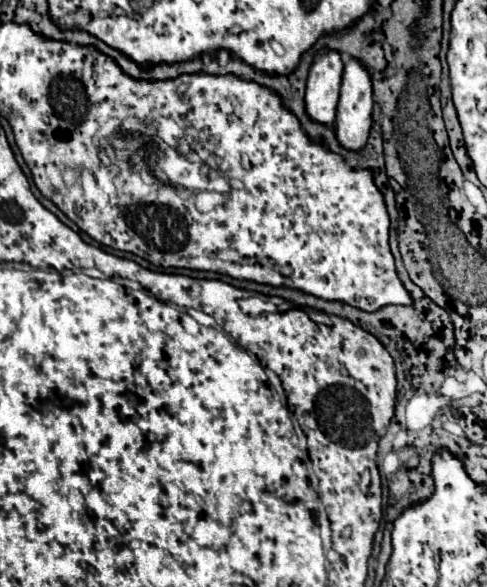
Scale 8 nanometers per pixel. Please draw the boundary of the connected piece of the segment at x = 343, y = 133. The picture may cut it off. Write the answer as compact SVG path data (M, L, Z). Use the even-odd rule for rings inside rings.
M348 58L346 66L344 66L340 102L338 102L338 112L336 112L336 132L338 132L338 140L342 146L346 146L350 150L364 148L370 126L372 126L372 106L374 106L374 100L372 100L370 72L364 68L364 64L360 60Z

